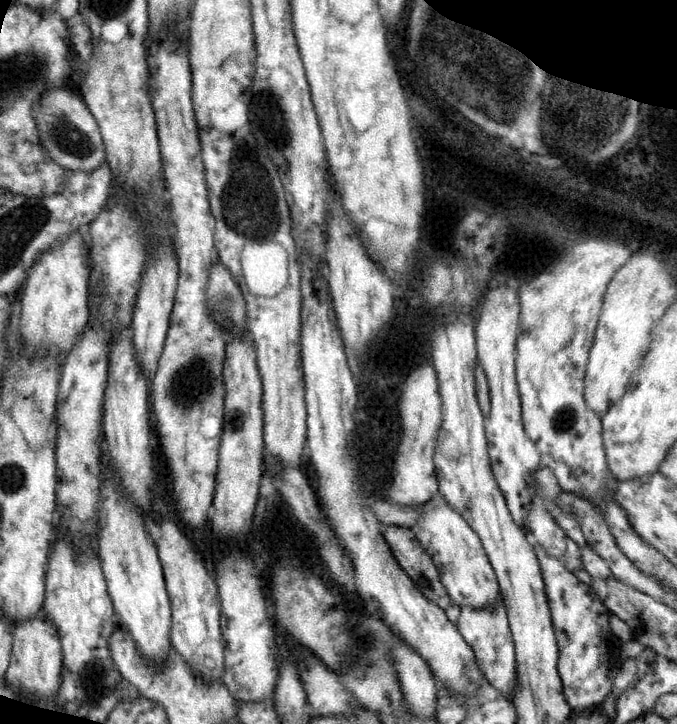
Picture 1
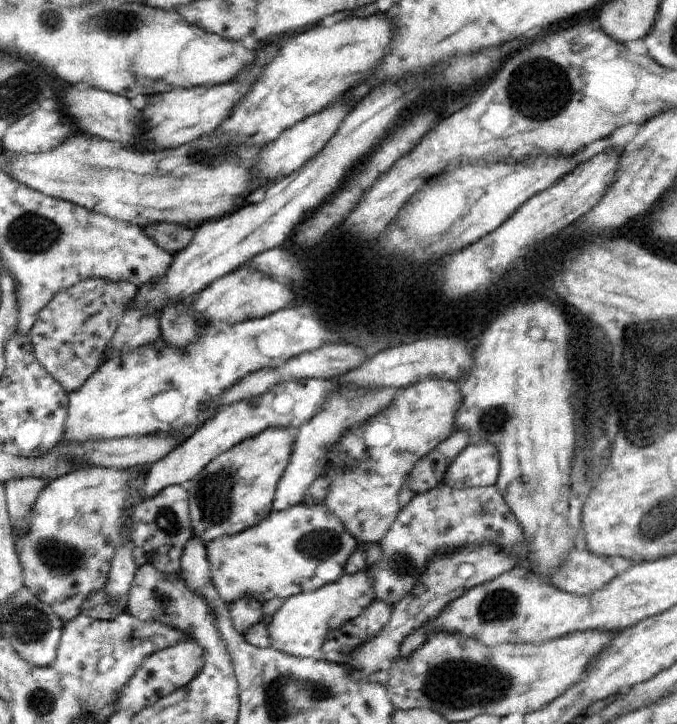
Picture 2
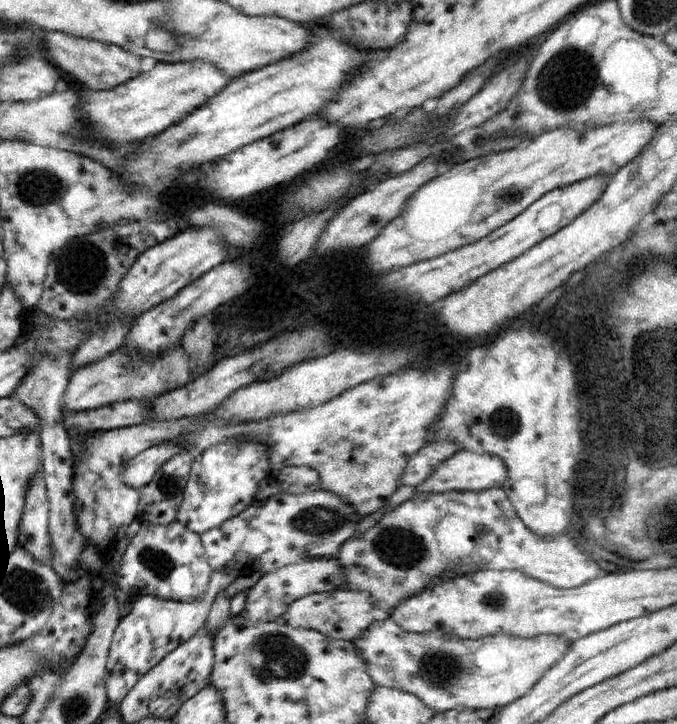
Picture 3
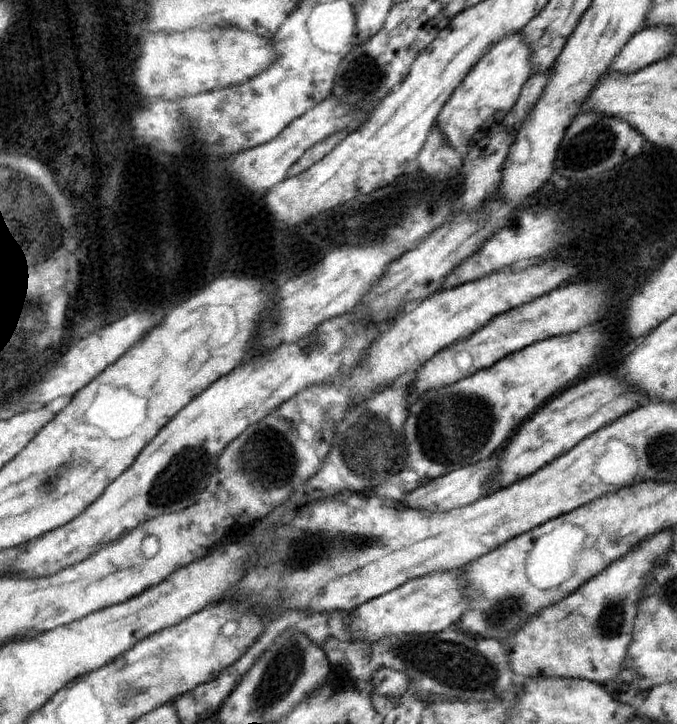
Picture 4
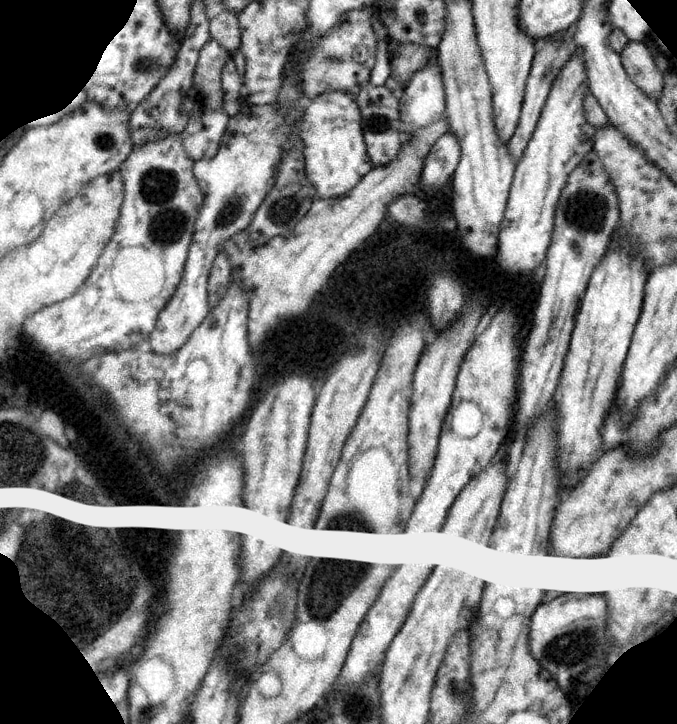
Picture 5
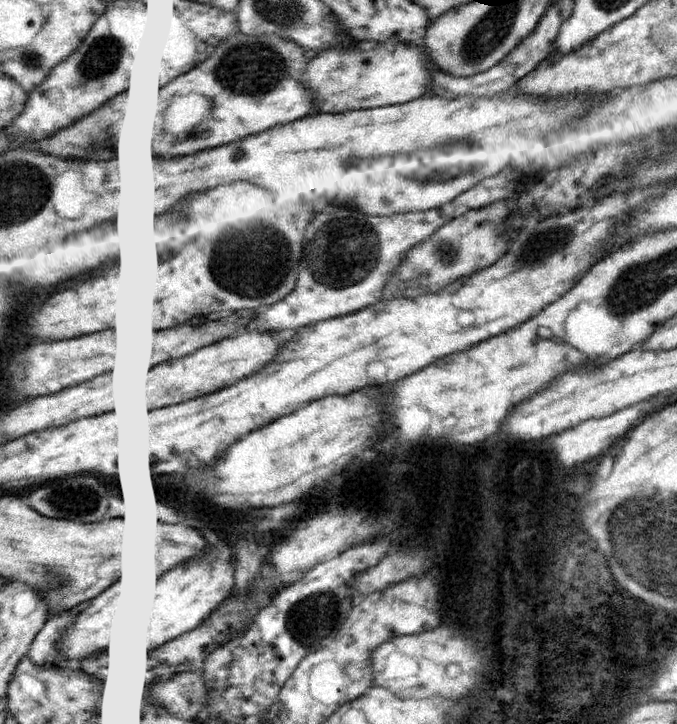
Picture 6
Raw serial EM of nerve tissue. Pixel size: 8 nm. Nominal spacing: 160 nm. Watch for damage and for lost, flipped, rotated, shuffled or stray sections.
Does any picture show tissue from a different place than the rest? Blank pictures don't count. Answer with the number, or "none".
none

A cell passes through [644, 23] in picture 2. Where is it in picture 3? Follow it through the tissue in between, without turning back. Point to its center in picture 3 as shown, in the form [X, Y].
[653, 4]

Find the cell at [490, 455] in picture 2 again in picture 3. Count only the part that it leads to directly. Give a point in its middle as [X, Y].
[468, 471]

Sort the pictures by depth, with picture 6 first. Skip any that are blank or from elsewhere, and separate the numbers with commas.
6, 4, 1, 5, 3, 2

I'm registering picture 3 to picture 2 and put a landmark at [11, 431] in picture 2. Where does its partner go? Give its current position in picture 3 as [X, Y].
[28, 383]

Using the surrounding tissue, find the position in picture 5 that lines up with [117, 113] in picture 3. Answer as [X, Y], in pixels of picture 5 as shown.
[657, 347]

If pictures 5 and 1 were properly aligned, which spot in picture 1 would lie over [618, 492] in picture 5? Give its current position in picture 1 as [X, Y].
[34, 361]

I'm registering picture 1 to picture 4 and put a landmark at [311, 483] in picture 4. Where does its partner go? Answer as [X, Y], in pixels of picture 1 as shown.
[215, 238]

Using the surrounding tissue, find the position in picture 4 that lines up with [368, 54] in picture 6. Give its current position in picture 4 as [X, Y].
[394, 646]

